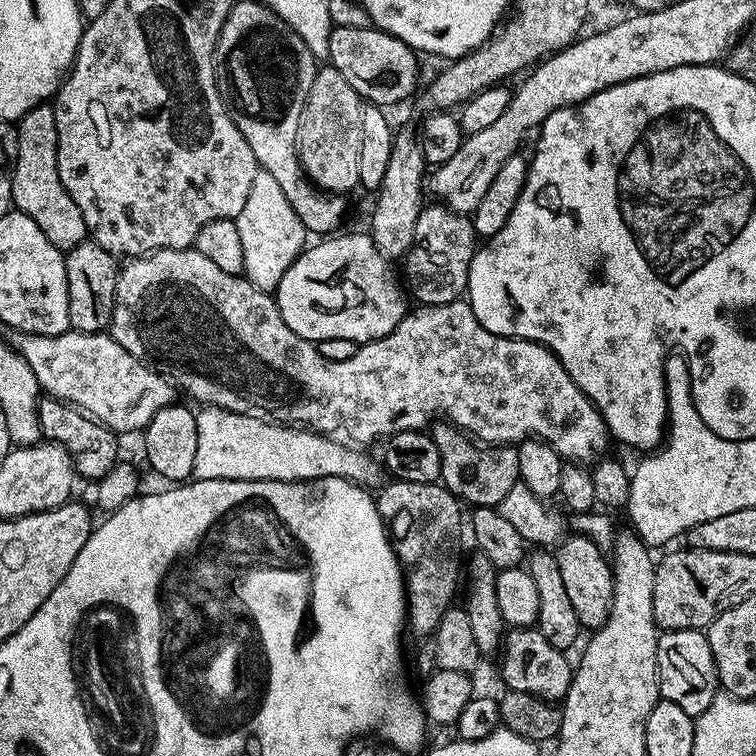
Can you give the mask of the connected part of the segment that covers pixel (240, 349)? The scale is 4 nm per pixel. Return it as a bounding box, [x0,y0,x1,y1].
[110,247,610,466]

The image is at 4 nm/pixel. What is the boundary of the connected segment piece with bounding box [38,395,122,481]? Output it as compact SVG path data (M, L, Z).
M45 395L41 399L38 406L38 422L43 439L61 444L66 454L70 454L77 477L100 481L121 459L120 444L116 441L119 440L117 433L111 432L105 424L99 424L79 408L57 400L55 396Z

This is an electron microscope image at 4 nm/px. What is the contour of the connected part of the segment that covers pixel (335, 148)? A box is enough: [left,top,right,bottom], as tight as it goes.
[297,65,364,194]

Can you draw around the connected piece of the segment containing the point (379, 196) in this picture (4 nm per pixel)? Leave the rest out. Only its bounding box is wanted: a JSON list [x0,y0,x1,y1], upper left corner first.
[370,131,426,261]

